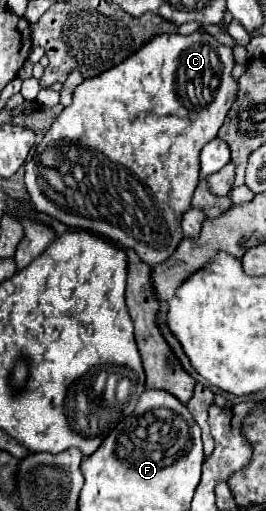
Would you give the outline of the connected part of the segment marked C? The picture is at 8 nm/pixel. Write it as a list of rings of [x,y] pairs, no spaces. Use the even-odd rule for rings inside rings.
[[[196,30],[194,34],[190,36],[180,36],[180,34],[174,34],[174,36],[158,36],[158,38],[152,38],[148,42],[148,46],[142,46],[142,50],[138,50],[138,54],[134,58],[128,58],[128,62],[122,62],[122,66],[114,66],[114,70],[108,70],[106,74],[100,74],[98,78],[90,78],[90,80],[84,80],[80,86],[76,86],[74,90],[74,100],[68,108],[62,110],[62,114],[56,118],[56,122],[50,126],[50,134],[48,136],[48,146],[54,148],[56,152],[60,152],[64,156],[64,160],[40,160],[38,156],[26,164],[26,176],[24,176],[24,182],[26,182],[26,188],[28,188],[28,194],[30,194],[30,200],[34,204],[34,208],[42,214],[50,214],[52,218],[58,218],[58,222],[66,224],[66,226],[74,226],[74,228],[82,228],[82,230],[90,230],[90,232],[96,232],[96,234],[102,234],[102,236],[108,236],[112,238],[114,242],[118,242],[120,246],[124,248],[132,248],[136,250],[136,254],[140,256],[140,260],[144,260],[146,264],[158,264],[158,262],[164,262],[178,246],[178,240],[182,240],[182,228],[180,228],[180,220],[182,220],[182,214],[184,210],[190,208],[190,200],[192,200],[192,194],[198,186],[198,172],[200,172],[200,150],[206,142],[210,142],[212,138],[216,138],[234,98],[236,98],[236,92],[238,92],[238,84],[236,80],[230,76],[234,68],[234,58],[232,58],[232,48],[228,46],[222,46],[218,40],[210,38],[210,34],[202,32],[202,30]],[[58,162],[68,162],[68,170],[62,174],[58,170]],[[42,170],[56,170],[60,174],[60,184],[50,184],[46,180],[46,176],[42,174]]]

